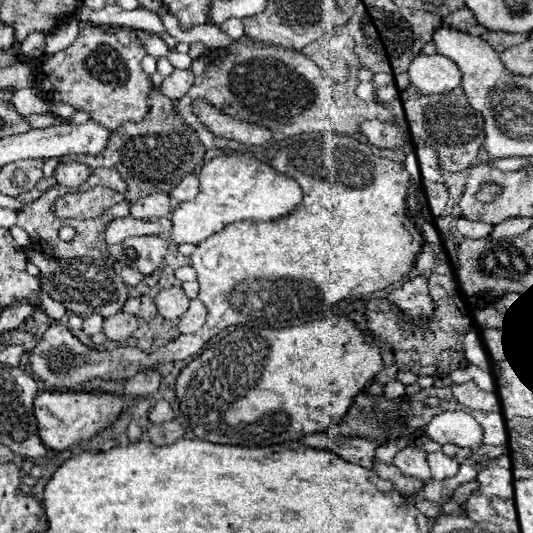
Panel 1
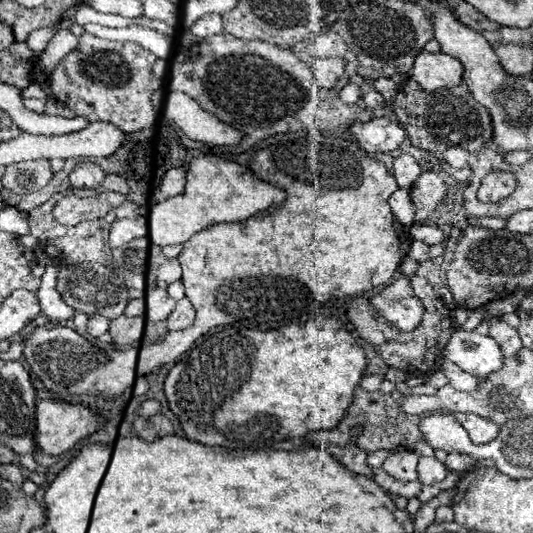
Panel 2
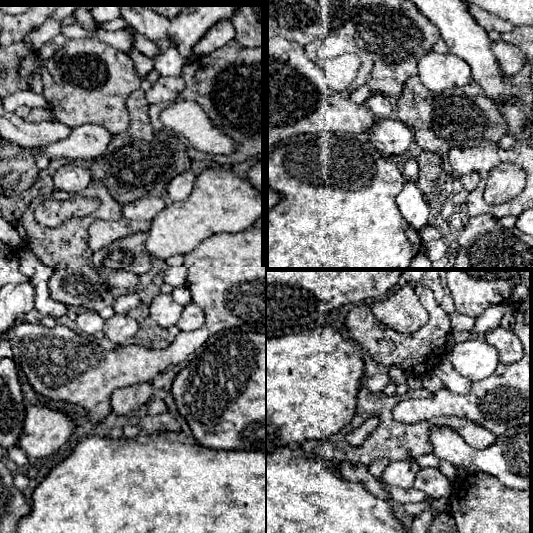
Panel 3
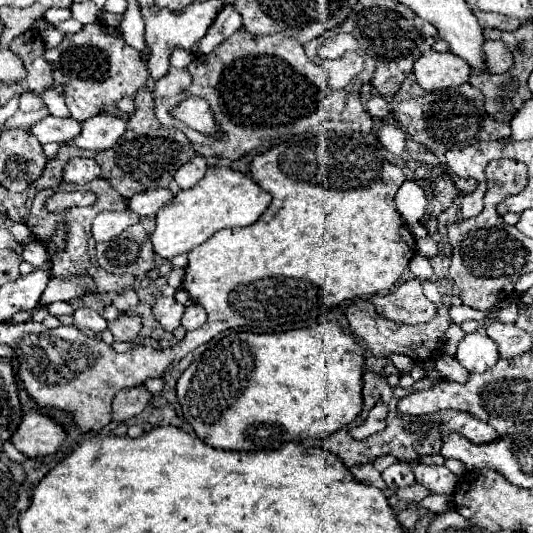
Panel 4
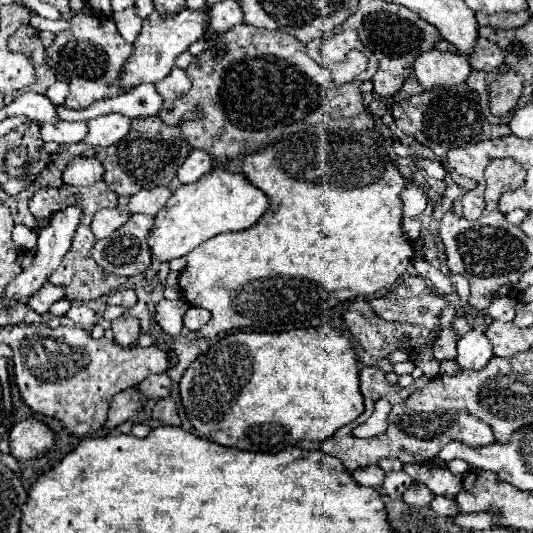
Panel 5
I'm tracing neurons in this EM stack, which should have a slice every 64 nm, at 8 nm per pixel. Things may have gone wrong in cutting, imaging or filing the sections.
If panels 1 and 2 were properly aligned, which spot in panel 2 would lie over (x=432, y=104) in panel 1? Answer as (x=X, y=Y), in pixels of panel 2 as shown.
(x=435, y=101)

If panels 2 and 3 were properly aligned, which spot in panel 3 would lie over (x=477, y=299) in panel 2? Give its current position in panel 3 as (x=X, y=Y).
(x=478, y=305)

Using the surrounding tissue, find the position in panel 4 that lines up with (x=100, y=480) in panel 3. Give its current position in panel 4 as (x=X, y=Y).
(x=102, y=480)

